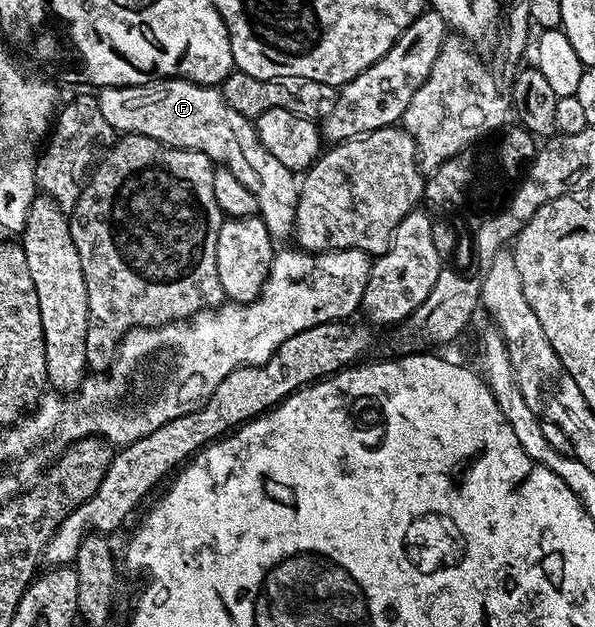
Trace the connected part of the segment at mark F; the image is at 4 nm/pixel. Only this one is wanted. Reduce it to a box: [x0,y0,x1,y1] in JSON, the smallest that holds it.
[95,78,300,244]

